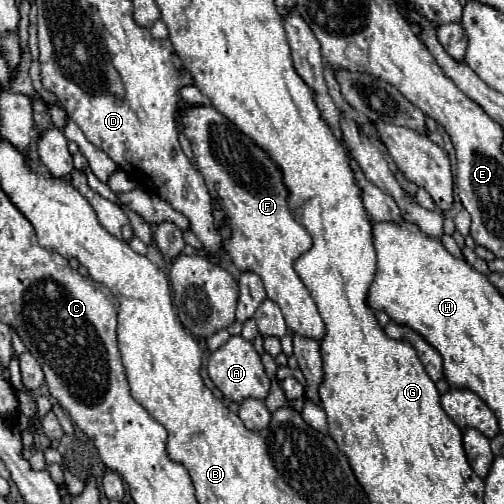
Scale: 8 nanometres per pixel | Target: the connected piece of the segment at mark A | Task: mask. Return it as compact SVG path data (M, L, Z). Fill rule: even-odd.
M230 336L230 340L226 344L222 344L216 352L212 352L210 358L208 358L206 370L208 370L208 376L214 382L214 386L228 400L234 400L238 404L244 398L260 398L260 400L264 400L266 394L268 394L268 390L270 390L270 380L264 374L264 368L262 368L258 352L242 336Z

